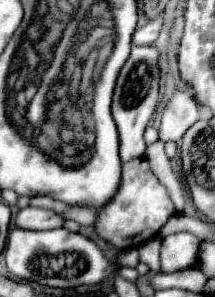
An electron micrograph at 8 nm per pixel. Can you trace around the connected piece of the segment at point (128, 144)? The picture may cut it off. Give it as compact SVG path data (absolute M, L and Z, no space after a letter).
M132 46L132 54L122 66L112 100L112 116L120 134L120 160L128 162L144 156L144 128L158 104L158 50L154 46Z

